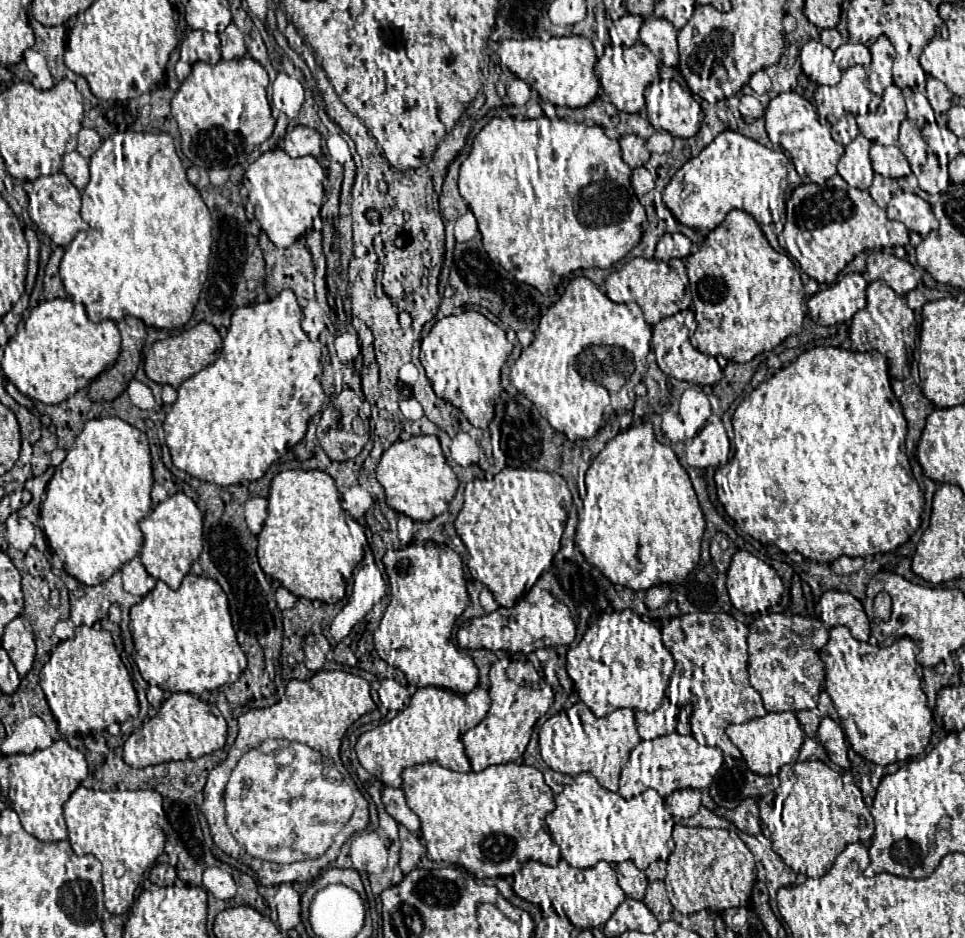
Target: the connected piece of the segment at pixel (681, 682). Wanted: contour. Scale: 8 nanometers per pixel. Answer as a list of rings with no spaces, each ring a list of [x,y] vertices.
[[[697,612],[697,614],[681,614],[681,616],[677,616],[672,618],[668,624],[664,625],[661,628],[662,642],[665,644],[665,648],[673,654],[673,658],[675,658],[675,668],[670,679],[669,686],[666,691],[666,696],[670,700],[671,703],[676,704],[679,707],[683,707],[687,705],[687,702],[691,702],[693,704],[693,714],[691,714],[691,730],[693,730],[693,736],[697,738],[697,736],[705,736],[705,740],[707,740],[707,744],[713,744],[713,746],[717,746],[717,748],[721,748],[727,756],[731,756],[731,758],[739,758],[741,756],[741,752],[739,752],[739,748],[735,746],[735,744],[731,744],[731,740],[727,738],[727,734],[725,734],[725,728],[729,726],[729,724],[739,724],[739,722],[749,722],[749,720],[753,720],[753,718],[761,718],[761,716],[765,716],[767,714],[767,710],[765,710],[765,706],[763,706],[763,702],[761,702],[761,696],[759,696],[759,692],[749,684],[749,674],[747,674],[747,634],[749,634],[749,630],[747,630],[747,626],[743,624],[743,622],[737,622],[733,616],[729,616],[729,614],[711,614],[711,612]]]

